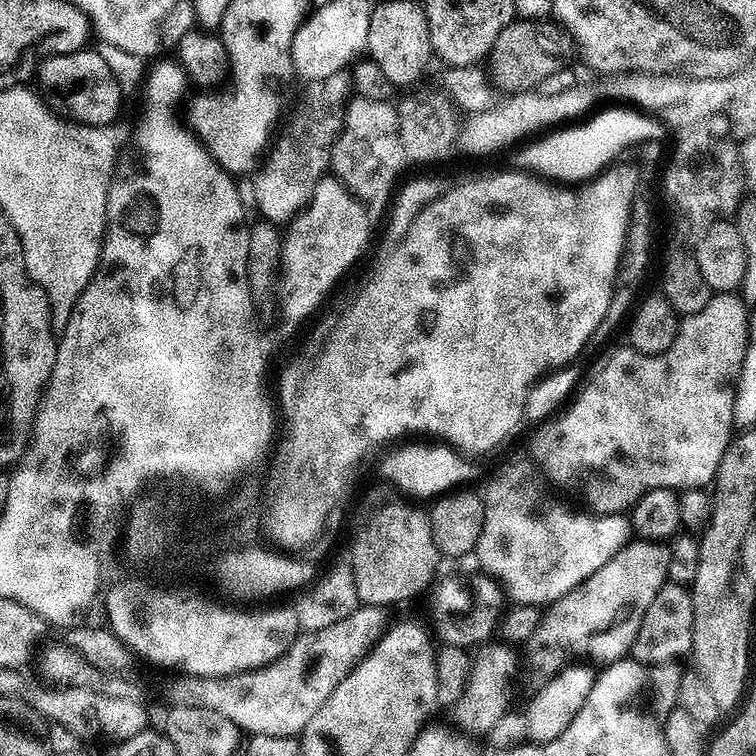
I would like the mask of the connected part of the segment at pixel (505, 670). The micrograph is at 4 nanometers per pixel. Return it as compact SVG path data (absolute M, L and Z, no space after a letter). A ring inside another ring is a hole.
M489 642L475 653L472 676L468 679L464 697L454 706L456 720L460 723L459 731L476 738L491 732L513 707L512 695L516 692L516 671L520 668L520 660L516 657L517 649L513 645L507 642L496 643Z

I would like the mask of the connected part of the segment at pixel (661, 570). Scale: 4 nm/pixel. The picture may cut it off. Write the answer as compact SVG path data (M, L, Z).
M633 539L606 566L594 570L586 582L547 605L538 630L526 642L533 666L551 674L565 667L569 658L601 660L604 666L625 659L632 651L634 638L638 638L638 626L642 626L650 602L668 580L671 557L667 543Z

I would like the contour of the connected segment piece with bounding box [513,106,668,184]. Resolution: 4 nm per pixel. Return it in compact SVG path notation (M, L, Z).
M628 106L610 107L612 108L593 113L588 118L590 120L580 122L585 122L584 124L566 126L525 143L515 154L513 165L546 180L562 184L580 184L599 175L624 150L630 147L633 149L646 140L663 139L668 132L665 125L647 113Z

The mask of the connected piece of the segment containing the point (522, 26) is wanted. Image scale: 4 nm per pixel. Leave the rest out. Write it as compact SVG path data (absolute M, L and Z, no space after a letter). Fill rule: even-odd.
M516 18L504 27L502 34L498 34L486 62L487 65L490 64L488 65L490 78L495 87L502 92L506 91L506 94L515 94L536 90L544 78L564 70L571 56L574 56L572 38L559 23L548 18L542 20Z

